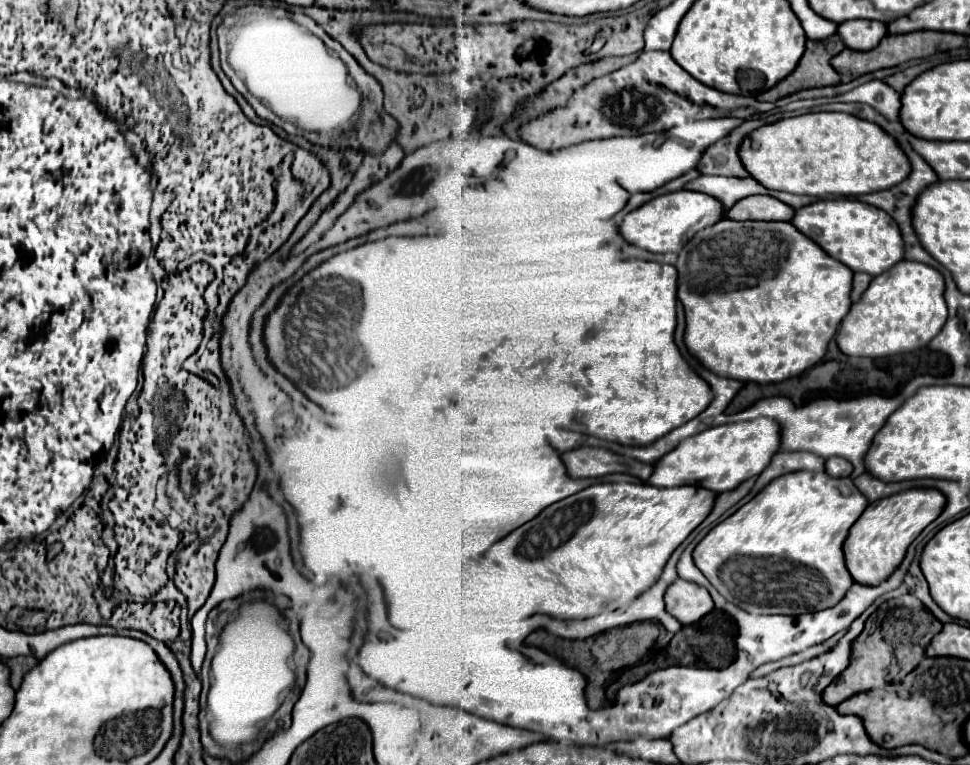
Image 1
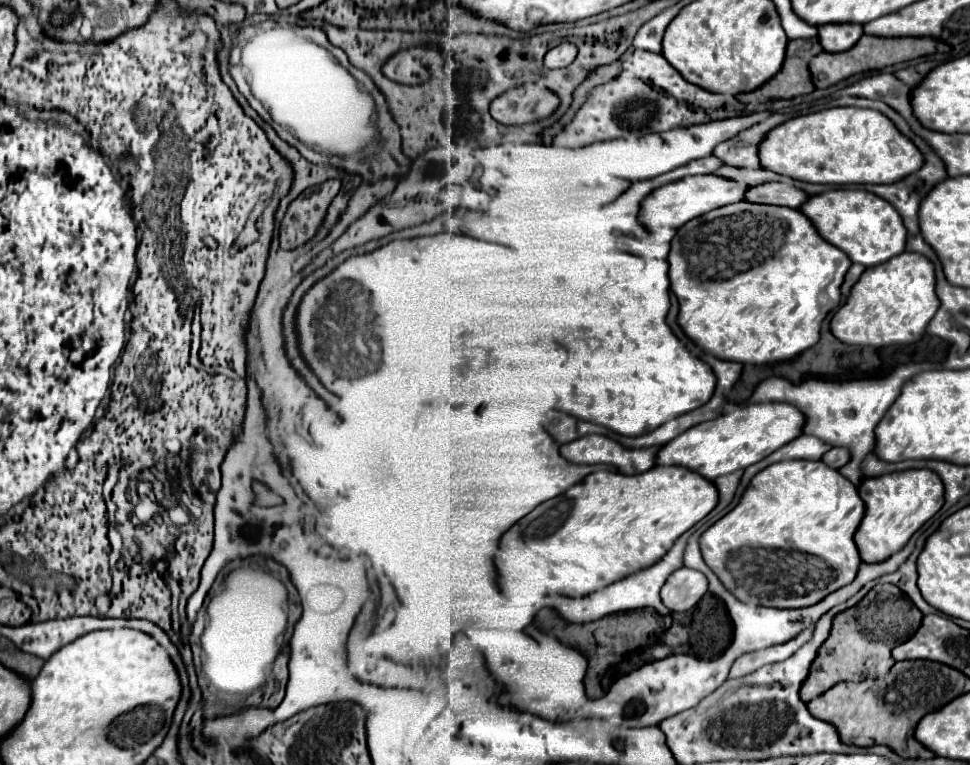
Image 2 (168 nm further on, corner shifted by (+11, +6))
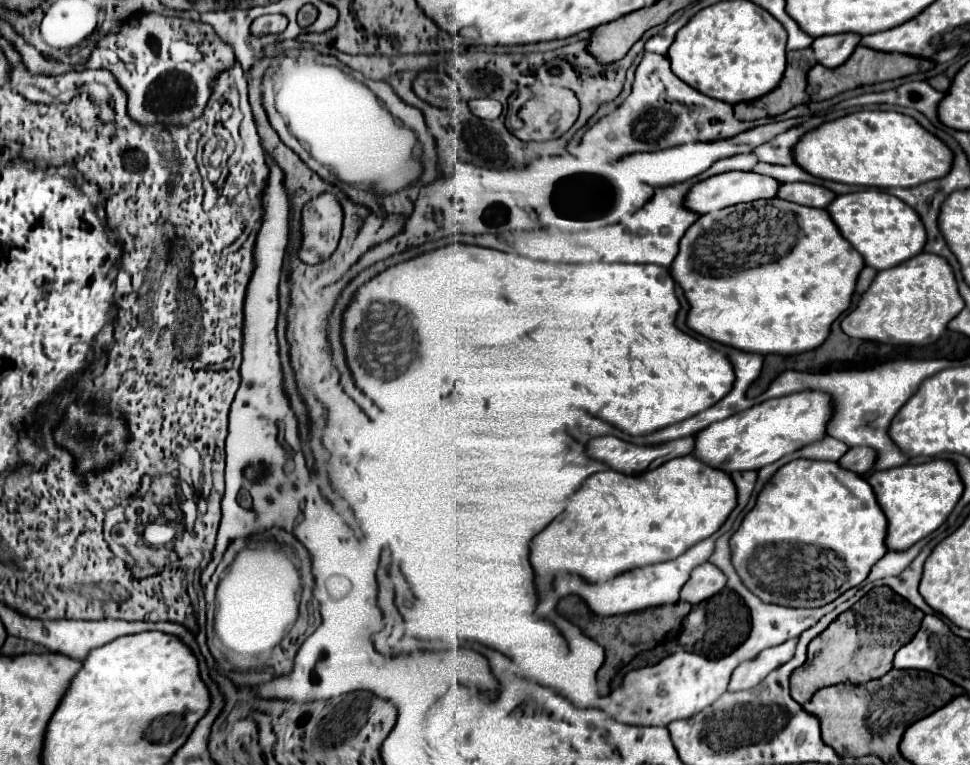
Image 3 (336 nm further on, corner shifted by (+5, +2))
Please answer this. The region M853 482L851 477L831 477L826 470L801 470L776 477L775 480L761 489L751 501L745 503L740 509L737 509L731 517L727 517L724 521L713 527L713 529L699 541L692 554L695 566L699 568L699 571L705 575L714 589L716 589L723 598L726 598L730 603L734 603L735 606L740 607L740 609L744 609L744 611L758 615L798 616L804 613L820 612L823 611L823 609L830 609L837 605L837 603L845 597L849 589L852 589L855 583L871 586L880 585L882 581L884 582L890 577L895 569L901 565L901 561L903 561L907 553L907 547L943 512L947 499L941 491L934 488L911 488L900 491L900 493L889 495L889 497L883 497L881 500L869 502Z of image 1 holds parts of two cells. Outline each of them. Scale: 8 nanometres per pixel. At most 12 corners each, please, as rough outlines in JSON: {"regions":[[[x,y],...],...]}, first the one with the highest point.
{"regions":[[[776,477],[699,541],[749,613],[833,608],[870,505],[851,477]],[[911,488],[870,502],[843,545],[880,585],[947,499]]]}

